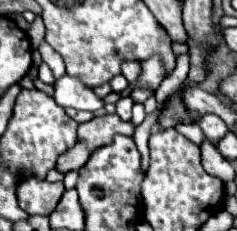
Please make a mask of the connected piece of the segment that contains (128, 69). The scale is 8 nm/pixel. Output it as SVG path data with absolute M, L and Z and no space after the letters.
M125 61L125 63L121 65L121 75L123 75L125 79L129 79L129 83L133 83L133 81L139 77L139 73L141 73L141 65L135 63L135 61Z

